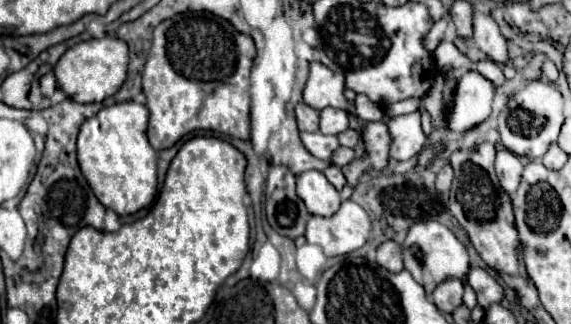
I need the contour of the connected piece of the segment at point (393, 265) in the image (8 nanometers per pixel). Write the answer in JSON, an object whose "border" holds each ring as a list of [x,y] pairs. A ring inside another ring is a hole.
{"border":[[[385,241],[379,249],[377,249],[377,263],[381,267],[385,267],[387,271],[399,273],[403,269],[403,257],[401,257],[401,245],[397,245],[395,241]]]}

